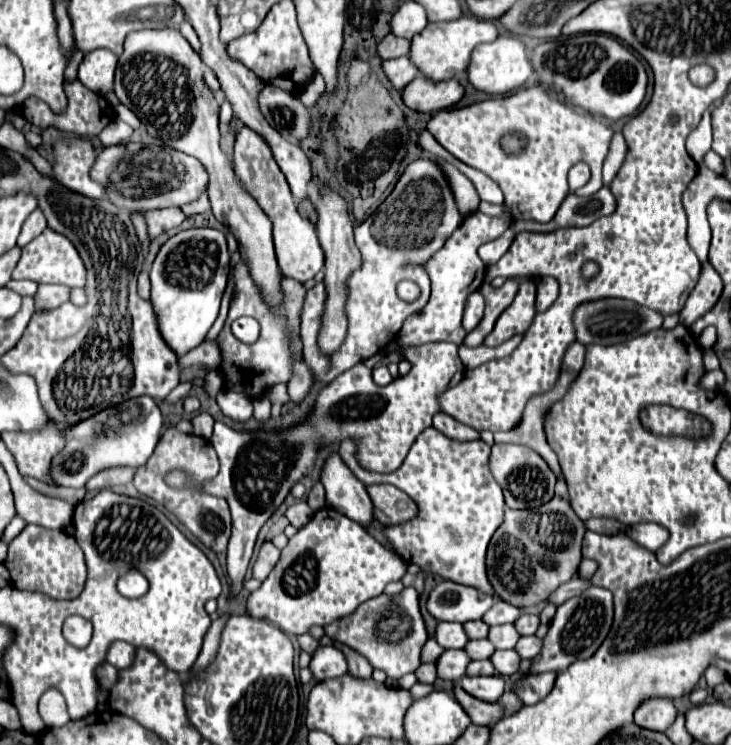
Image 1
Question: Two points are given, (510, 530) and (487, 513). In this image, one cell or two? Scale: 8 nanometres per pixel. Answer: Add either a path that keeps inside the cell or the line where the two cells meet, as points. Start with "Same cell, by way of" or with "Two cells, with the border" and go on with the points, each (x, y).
Two cells, with the border (489, 546), (491, 539), (495, 534), (495, 531), (497, 531), (497, 529), (503, 524), (506, 508)

